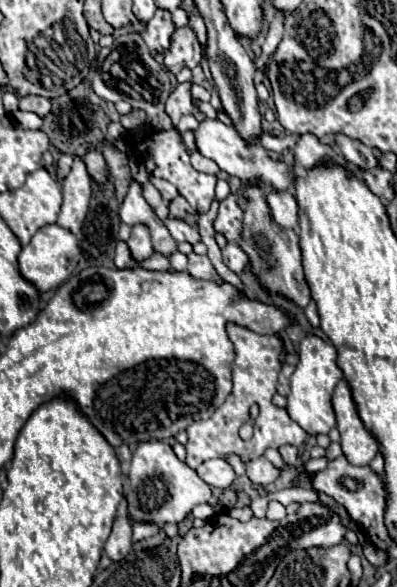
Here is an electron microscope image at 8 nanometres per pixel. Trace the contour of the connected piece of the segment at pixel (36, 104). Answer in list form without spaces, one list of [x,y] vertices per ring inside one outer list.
[[[24,95],[20,97],[20,109],[32,111],[38,117],[44,117],[50,113],[50,99],[42,99],[40,95]]]

